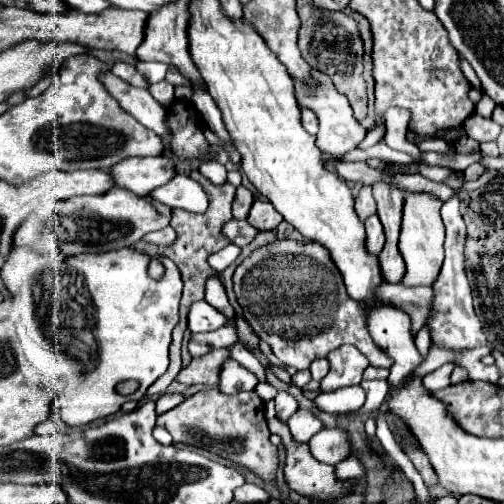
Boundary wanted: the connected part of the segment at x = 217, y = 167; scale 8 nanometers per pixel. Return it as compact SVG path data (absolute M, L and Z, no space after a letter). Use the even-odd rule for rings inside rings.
M201 162L199 172L211 180L211 184L225 184L227 170L219 162Z

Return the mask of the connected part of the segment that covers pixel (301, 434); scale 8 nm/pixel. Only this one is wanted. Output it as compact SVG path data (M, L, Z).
M297 410L297 414L293 418L289 418L287 426L293 434L293 440L299 444L305 444L305 442L309 442L309 438L313 434L317 434L323 428L323 422L311 410Z

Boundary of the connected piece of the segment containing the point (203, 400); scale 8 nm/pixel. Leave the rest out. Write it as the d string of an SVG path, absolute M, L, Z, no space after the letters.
M217 388L199 390L177 408L161 414L157 418L159 426L165 426L173 442L197 446L209 450L237 466L247 468L249 472L257 474L265 484L273 484L277 480L279 470L279 450L269 442L269 428L263 416L263 402L253 392L239 392L233 396L221 394Z

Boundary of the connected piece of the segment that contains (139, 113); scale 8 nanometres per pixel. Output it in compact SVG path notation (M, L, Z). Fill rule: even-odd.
M111 72L101 74L101 84L109 90L109 94L121 104L125 112L129 112L139 124L145 128L153 130L157 136L165 138L167 136L167 126L165 126L165 108L149 94L149 90L143 88L133 88L131 84L123 84L121 78L113 76Z

